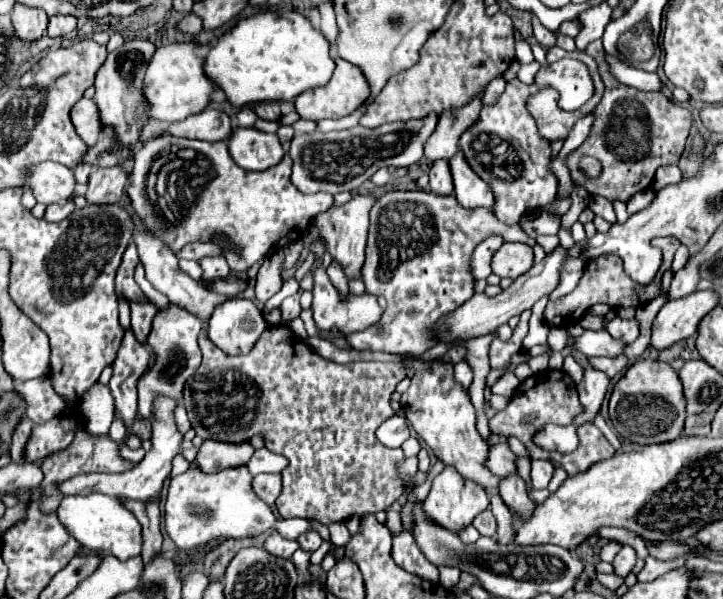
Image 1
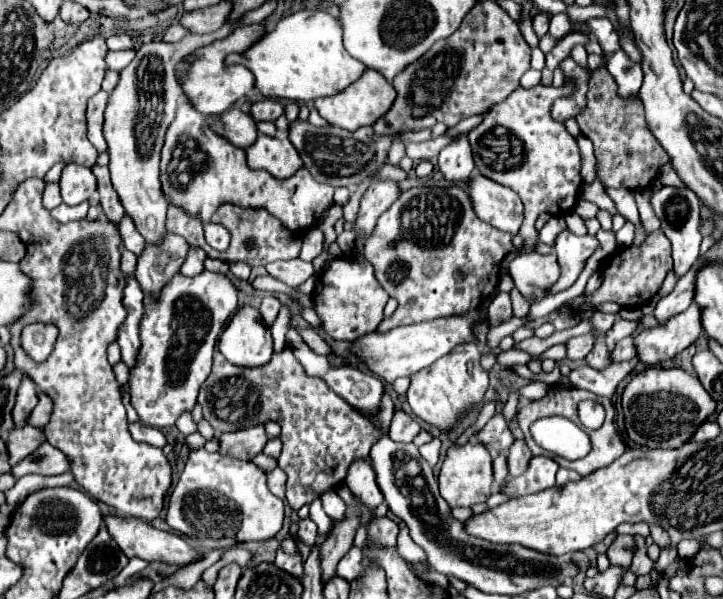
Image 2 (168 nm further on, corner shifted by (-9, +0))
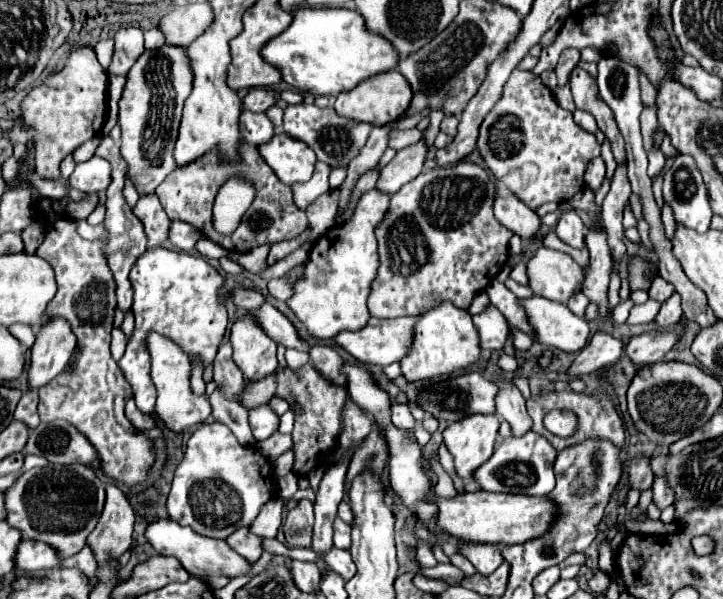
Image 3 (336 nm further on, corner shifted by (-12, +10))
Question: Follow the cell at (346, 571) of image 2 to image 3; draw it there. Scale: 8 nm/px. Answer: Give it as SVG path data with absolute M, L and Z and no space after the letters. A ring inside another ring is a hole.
M340 517L334 519L334 545L340 549L350 549L350 525L346 525Z

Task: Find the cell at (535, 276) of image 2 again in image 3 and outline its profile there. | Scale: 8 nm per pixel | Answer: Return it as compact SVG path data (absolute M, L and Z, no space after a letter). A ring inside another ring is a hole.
M540 247L528 261L528 277L536 295L568 303L570 297L582 291L584 269L570 255Z

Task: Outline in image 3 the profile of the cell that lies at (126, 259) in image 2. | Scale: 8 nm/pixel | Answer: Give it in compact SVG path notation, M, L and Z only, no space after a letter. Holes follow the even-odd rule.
M76 219L76 225L78 225L78 235L84 237L84 239L90 239L90 241L98 239L100 233L104 233L104 227L102 227L102 225L92 227L92 225L88 225L88 221L84 221L84 219Z

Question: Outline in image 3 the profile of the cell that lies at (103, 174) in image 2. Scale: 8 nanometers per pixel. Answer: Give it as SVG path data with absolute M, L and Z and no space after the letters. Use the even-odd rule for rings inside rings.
M106 135L102 139L102 143L100 143L100 147L96 149L96 155L104 157L112 165L112 183L106 189L108 201L106 201L106 219L104 219L104 229L106 229L106 239L104 239L106 249L104 249L104 253L106 253L108 267L110 267L112 277L114 277L114 283L116 283L118 307L122 311L128 311L132 307L132 287L130 287L130 281L128 281L128 273L132 269L132 261L136 261L136 257L140 257L140 253L144 253L144 249L148 245L148 235L144 231L142 221L132 213L132 207L126 203L126 199L122 195L124 177L126 177L128 165L126 165L126 161L120 155L120 145L110 135Z

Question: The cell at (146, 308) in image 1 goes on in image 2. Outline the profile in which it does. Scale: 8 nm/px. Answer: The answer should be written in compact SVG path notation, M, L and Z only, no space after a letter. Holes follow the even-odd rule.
M169 233L159 247L145 245L135 271L135 279L139 281L141 291L157 299L165 283L169 283L169 279L179 273L183 261L187 259L187 253L189 243L173 233Z

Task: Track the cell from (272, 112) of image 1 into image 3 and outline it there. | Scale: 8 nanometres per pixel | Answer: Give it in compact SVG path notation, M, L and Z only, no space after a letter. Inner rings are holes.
M254 87L248 91L248 95L242 99L242 109L264 113L268 107L274 105L276 91L272 87Z

